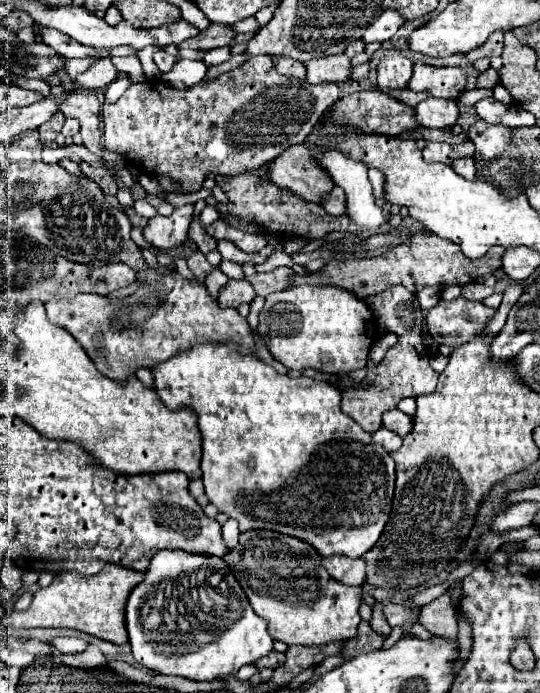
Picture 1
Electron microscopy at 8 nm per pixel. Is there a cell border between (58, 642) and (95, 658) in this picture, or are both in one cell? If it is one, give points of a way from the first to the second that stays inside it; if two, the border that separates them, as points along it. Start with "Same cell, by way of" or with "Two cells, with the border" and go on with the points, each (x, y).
Two cells, with the border (51, 643), (59, 653), (65, 655), (84, 653), (90, 644)

